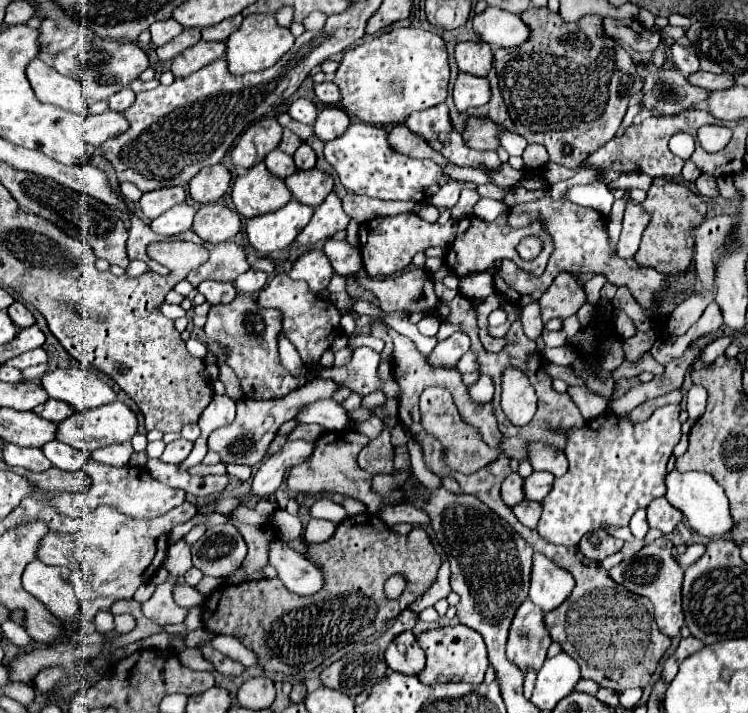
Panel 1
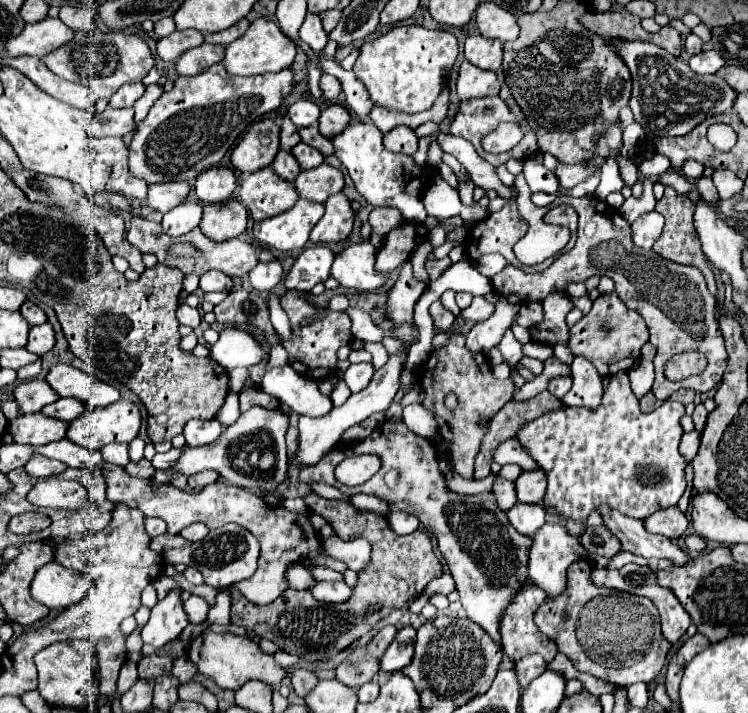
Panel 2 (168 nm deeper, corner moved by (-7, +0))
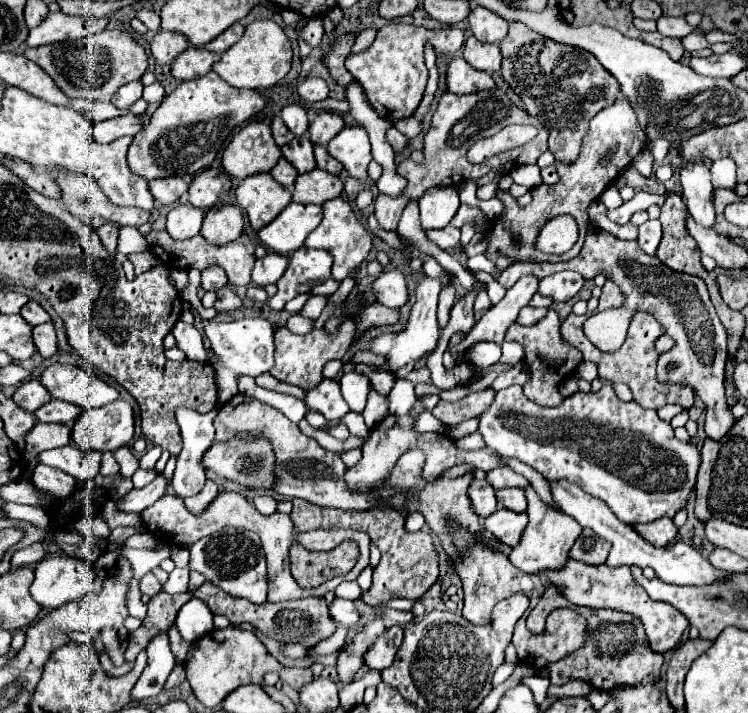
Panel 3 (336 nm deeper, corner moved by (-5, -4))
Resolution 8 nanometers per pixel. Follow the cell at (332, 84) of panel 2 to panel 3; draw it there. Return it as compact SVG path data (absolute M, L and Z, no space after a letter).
M308 76L300 86L298 86L298 92L300 96L306 100L306 102L316 102L316 100L324 100L328 98L328 84L322 80L322 78L314 78L314 76Z

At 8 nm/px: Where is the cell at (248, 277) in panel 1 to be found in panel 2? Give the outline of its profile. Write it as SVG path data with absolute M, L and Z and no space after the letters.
M272 260L266 264L258 262L250 270L250 284L258 292L270 292L280 280L282 280L282 264L278 260Z

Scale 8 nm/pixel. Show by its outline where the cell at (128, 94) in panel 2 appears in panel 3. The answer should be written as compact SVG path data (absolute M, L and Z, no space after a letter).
M130 82L124 84L112 98L110 102L120 108L120 110L128 110L138 98L142 98L142 82Z

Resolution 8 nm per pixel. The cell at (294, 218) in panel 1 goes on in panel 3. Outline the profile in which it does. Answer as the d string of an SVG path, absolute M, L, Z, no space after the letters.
M290 202L276 220L258 230L262 244L278 254L292 254L304 246L306 236L322 222L322 208L316 204Z

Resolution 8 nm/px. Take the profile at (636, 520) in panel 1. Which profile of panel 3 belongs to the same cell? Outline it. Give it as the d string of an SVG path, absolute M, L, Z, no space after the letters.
M552 484L552 496L554 502L560 506L562 512L566 512L568 516L572 516L574 520L578 520L578 524L582 528L592 528L598 536L602 536L604 540L608 540L612 544L612 550L608 554L608 560L604 562L608 568L616 568L622 564L636 564L640 568L654 568L656 576L668 584L678 584L678 586L698 586L698 584L712 584L714 580L722 580L728 574L722 570L716 570L702 554L700 550L696 550L694 546L686 544L686 542L672 542L670 546L658 548L652 546L650 542L646 542L632 526L620 522L612 510L608 508L606 502L582 492L582 488L578 488L576 484Z

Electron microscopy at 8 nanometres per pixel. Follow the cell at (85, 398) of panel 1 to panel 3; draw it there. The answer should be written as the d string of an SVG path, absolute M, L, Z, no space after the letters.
M70 364L48 366L42 372L40 382L52 394L52 398L76 404L84 410L100 408L118 400L118 390L102 382L98 376Z

